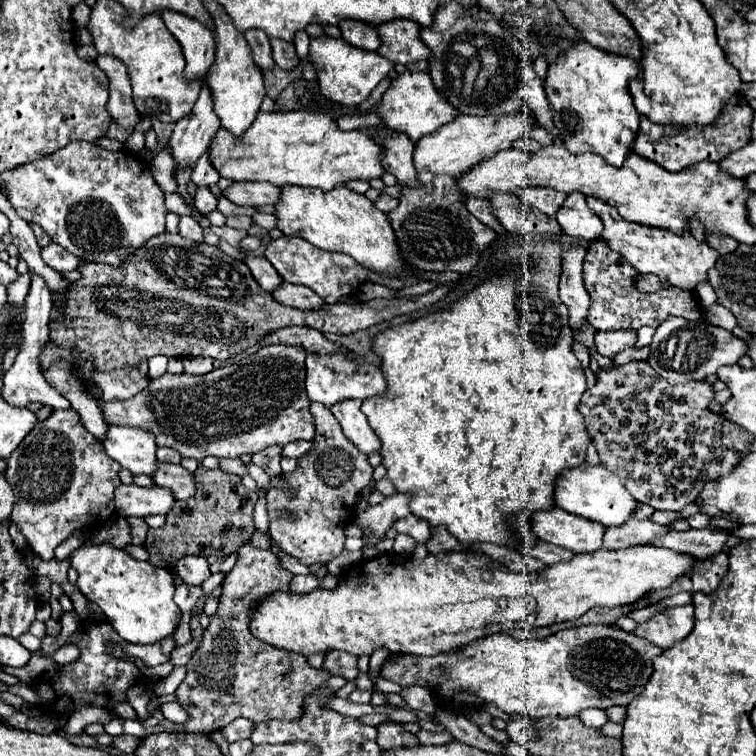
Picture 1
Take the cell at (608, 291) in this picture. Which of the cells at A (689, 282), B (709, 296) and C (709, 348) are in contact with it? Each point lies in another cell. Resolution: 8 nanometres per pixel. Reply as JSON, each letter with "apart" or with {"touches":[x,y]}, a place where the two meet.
{"A":{"touches":[620,255]},"B":{"touches":[698,300]},"C":{"touches":[679,316]}}

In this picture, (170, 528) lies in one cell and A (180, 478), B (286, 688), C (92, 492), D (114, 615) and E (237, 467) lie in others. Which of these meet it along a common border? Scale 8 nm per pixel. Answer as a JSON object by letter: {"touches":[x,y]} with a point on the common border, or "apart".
{"A":{"touches":[195,489]},"B":{"touches":[241,546]},"C":"apart","D":{"touches":[160,567]},"E":{"touches":[229,472]}}

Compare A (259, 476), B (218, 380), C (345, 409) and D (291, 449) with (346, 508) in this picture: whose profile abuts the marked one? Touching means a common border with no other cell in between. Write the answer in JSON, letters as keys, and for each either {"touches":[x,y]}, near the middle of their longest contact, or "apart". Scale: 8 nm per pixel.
{"A":{"touches":[277,486]},"B":{"touches":[313,420]},"C":{"touches":[345,435]},"D":{"touches":[307,451]}}

